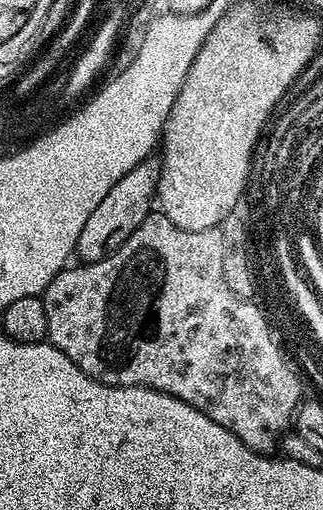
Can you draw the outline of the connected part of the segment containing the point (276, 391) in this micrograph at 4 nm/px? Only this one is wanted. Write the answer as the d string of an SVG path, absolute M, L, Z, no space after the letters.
M153 211L142 222L142 226L138 226L138 230L134 230L134 234L130 234L130 238L126 238L126 242L122 242L122 246L118 246L114 250L114 254L93 264L81 263L80 268L65 267L45 286L42 299L46 306L47 343L62 350L62 354L66 354L66 358L70 358L70 362L74 362L74 366L78 366L87 376L98 382L110 386L153 388L159 392L170 394L174 398L202 410L202 414L206 414L206 418L218 422L218 426L226 426L226 430L230 430L230 434L234 434L239 440L246 442L246 446L250 446L250 450L261 454L272 454L277 451L280 437L293 427L296 409L300 407L306 396L304 384L300 381L302 376L297 365L275 348L275 343L271 341L271 335L264 326L261 311L252 306L250 302L243 301L242 298L234 294L234 290L230 290L230 286L226 286L226 278L222 278L220 258L223 249L224 243L219 227L206 230L182 230L178 226L174 226L174 222L170 222L170 218L166 218L163 212Z

